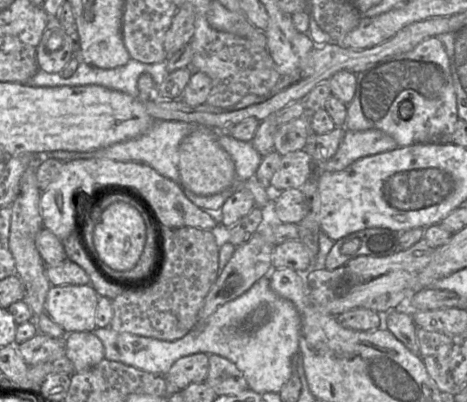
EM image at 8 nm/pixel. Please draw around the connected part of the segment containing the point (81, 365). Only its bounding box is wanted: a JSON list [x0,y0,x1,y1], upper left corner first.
[65,332,104,372]

